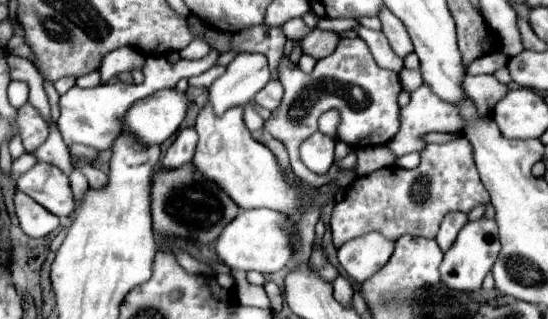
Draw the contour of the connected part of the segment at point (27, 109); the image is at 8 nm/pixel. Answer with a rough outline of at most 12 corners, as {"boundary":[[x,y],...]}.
{"boundary":[[30,104],[18,110],[16,122],[26,152],[48,136],[48,124]]}

